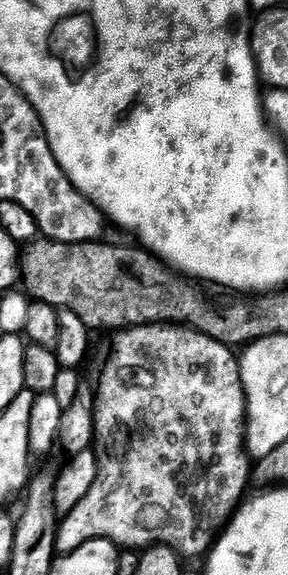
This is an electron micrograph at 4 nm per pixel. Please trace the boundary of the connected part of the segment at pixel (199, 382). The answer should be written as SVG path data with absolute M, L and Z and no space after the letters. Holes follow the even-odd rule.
M162 324L130 326L111 335L112 350L107 351L106 357L112 364L106 368L106 380L98 380L106 384L95 387L94 433L96 458L100 461L100 467L94 470L92 487L86 492L85 498L63 515L64 523L60 531L55 531L55 549L60 554L74 552L90 540L105 538L118 548L129 546L135 552L168 546L185 559L196 558L199 554L207 555L222 527L245 497L244 489L248 482L250 486L246 403L239 357L233 347L224 346L195 328L168 324L166 338L162 338L166 358L148 358L158 332L162 332ZM136 364L146 364L144 374L136 382L120 384L118 370Z

